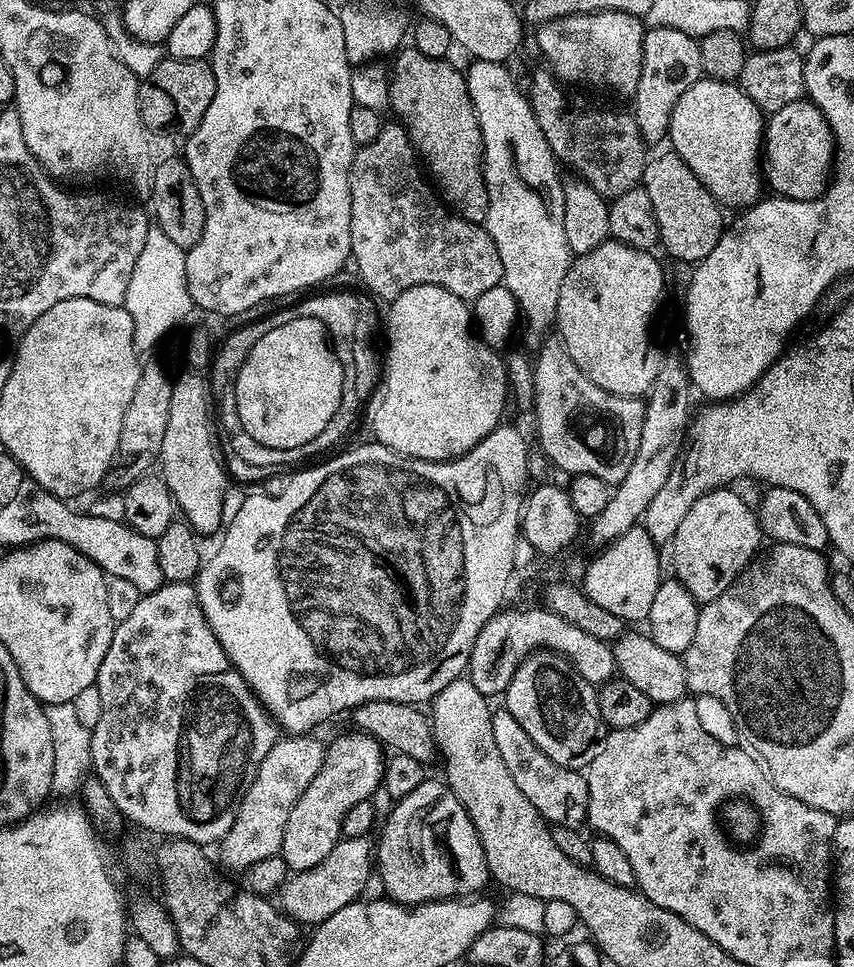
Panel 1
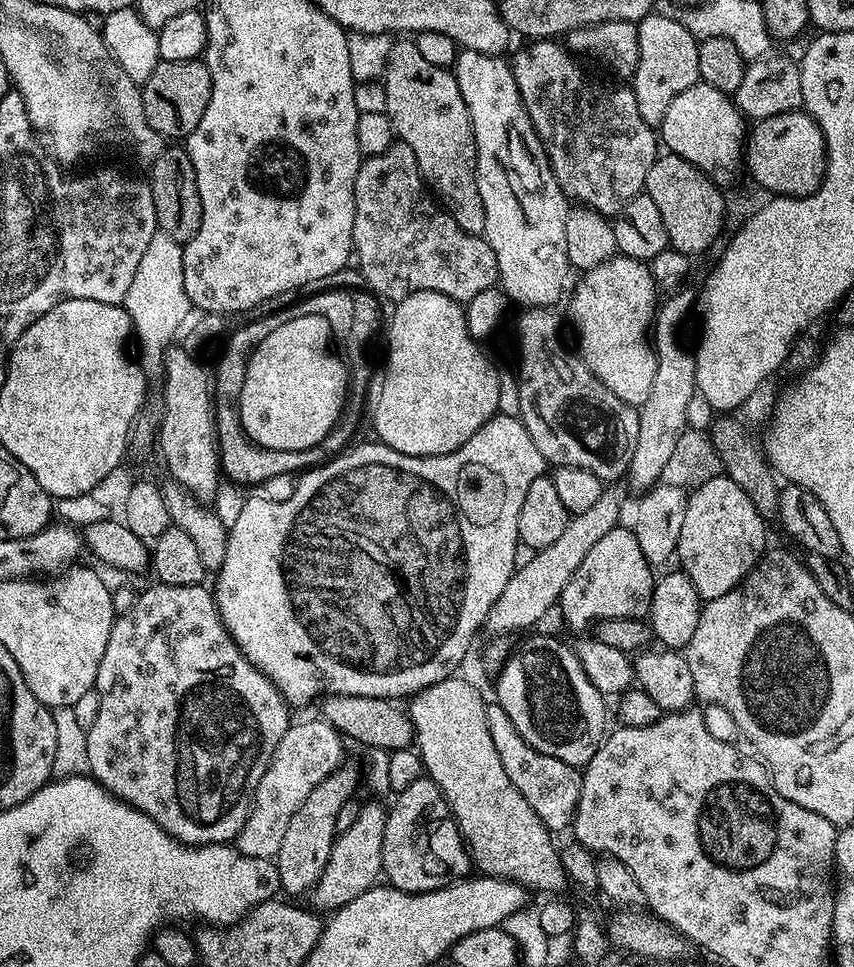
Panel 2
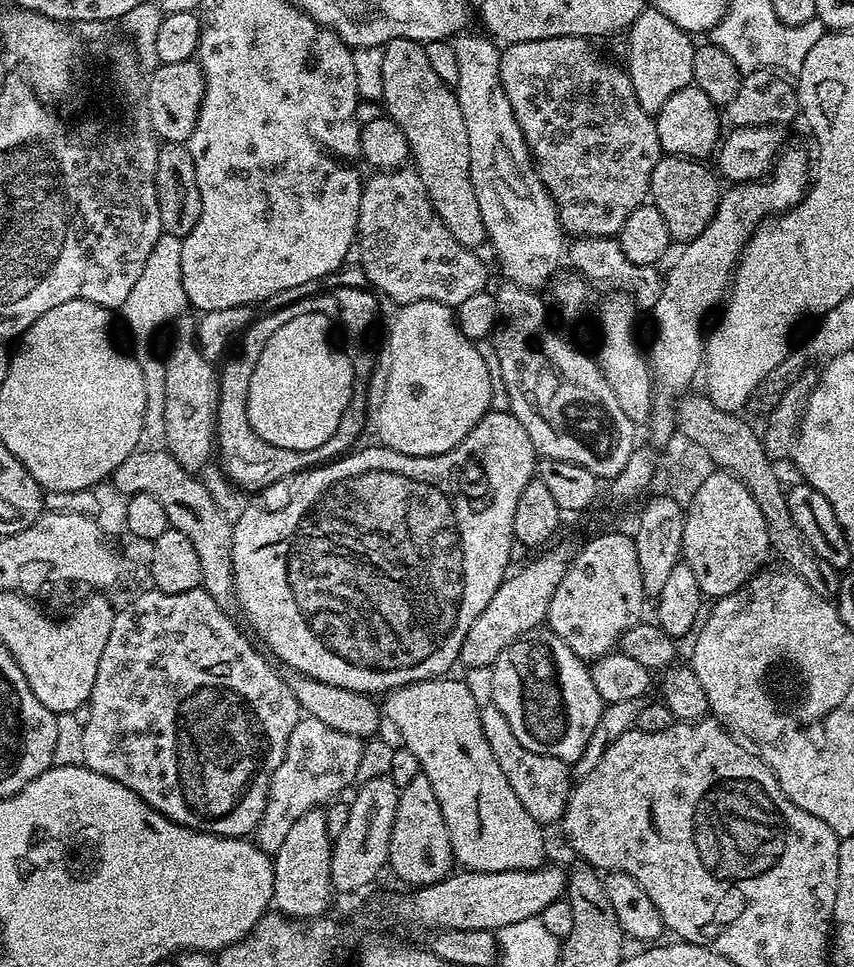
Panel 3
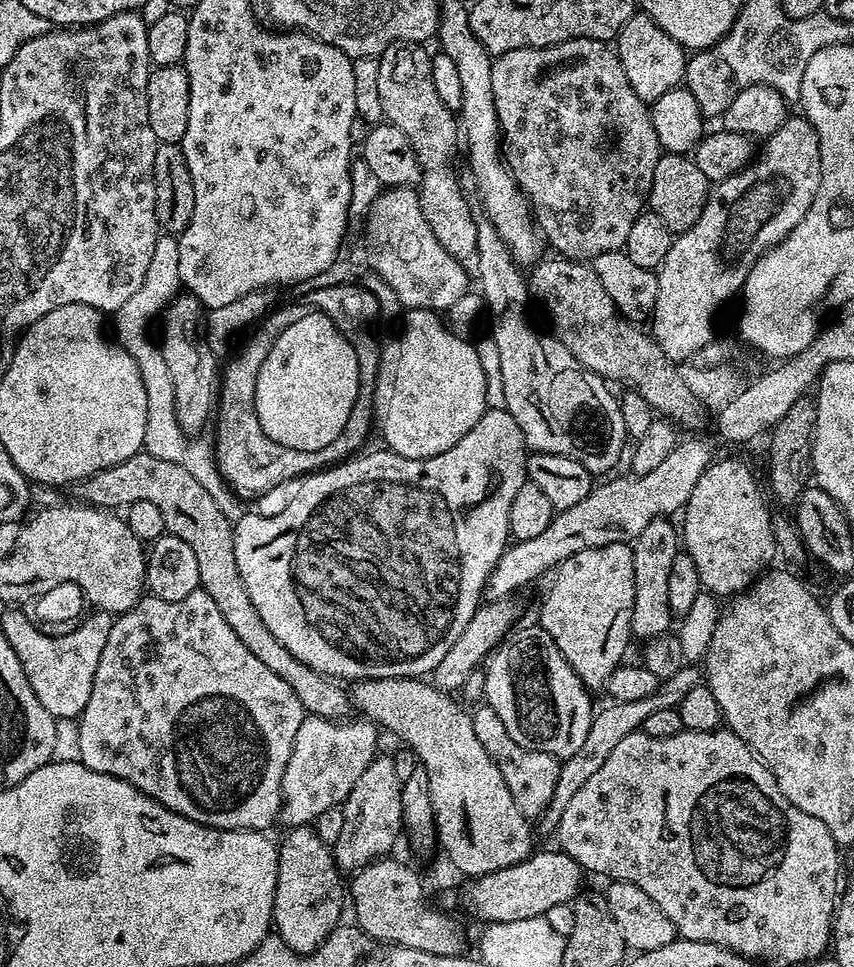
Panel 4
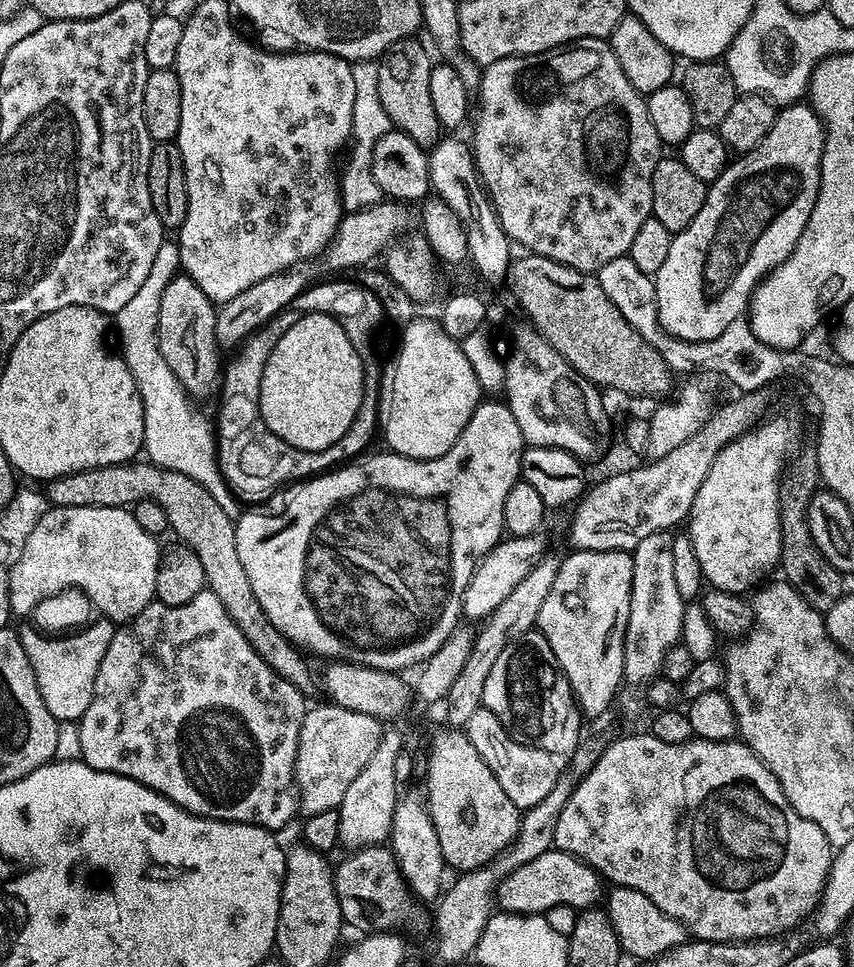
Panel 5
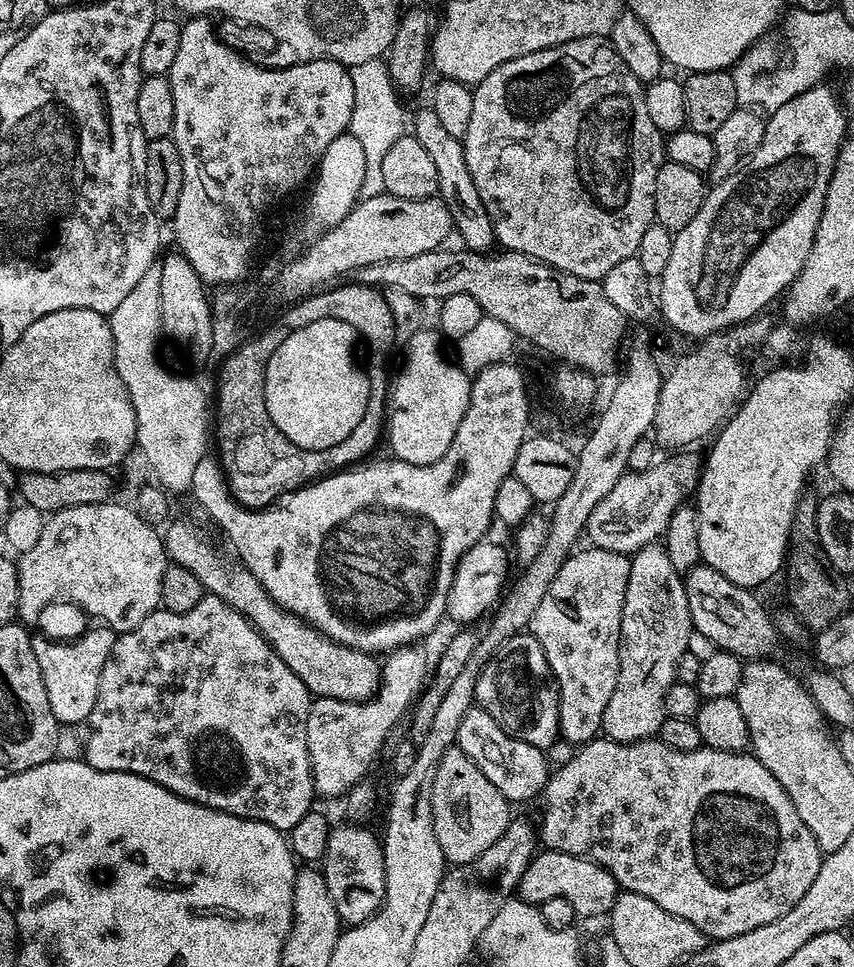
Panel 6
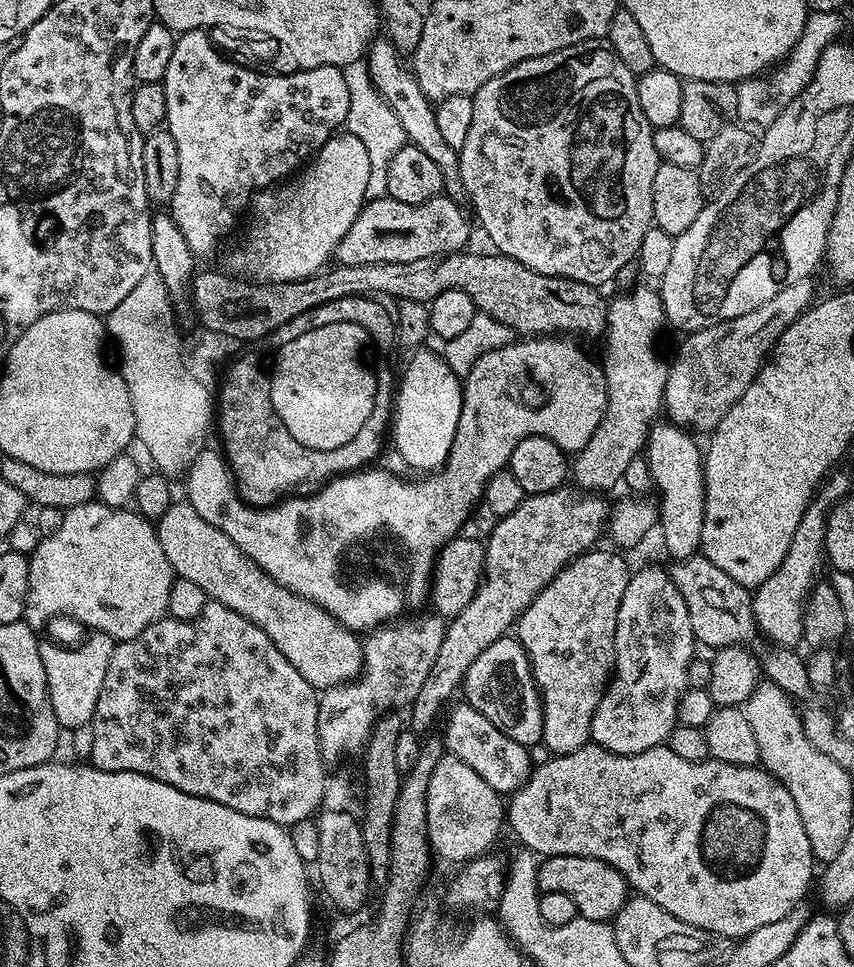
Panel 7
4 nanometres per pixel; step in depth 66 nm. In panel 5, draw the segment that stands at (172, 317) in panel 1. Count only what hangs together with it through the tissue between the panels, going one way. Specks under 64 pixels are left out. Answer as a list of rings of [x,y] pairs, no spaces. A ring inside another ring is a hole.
[[[166,242],[158,246],[158,254],[154,258],[154,266],[150,266],[150,274],[142,287],[122,306],[122,310],[115,313],[114,328],[120,331],[120,348],[126,366],[130,374],[134,374],[134,382],[138,386],[138,394],[143,396],[142,410],[144,411],[144,447],[145,453],[151,448],[164,448],[164,468],[167,464],[188,464],[192,472],[200,472],[202,466],[214,466],[217,464],[217,438],[210,434],[210,424],[200,420],[200,412],[195,408],[193,397],[174,378],[174,370],[166,366],[166,358],[160,356],[160,348],[156,345],[156,327],[158,326],[158,306],[162,306],[162,292],[166,290],[166,282],[181,271],[180,246],[176,242]]]

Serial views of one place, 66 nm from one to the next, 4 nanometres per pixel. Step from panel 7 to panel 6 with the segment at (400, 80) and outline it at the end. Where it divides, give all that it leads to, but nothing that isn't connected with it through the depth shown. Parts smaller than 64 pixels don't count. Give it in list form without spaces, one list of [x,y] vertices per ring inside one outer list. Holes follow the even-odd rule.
[[[431,106],[417,110],[416,121],[413,124],[411,121],[410,128],[416,140],[422,142],[426,155],[432,159],[438,170],[438,196],[450,210],[453,229],[458,236],[460,232],[461,238],[464,239],[463,247],[470,252],[487,253],[496,244],[496,235],[490,222],[490,214],[486,214],[486,206],[482,206],[482,198],[478,198],[474,178],[470,178],[463,139],[450,134],[442,127],[442,121],[438,119],[438,114],[434,114]]]

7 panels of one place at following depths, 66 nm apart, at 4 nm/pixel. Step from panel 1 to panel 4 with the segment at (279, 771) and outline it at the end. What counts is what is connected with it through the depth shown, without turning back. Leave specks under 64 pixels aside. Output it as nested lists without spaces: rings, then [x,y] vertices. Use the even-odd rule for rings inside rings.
[[[305,715],[294,738],[290,762],[286,762],[286,774],[282,774],[280,792],[284,796],[284,805],[280,807],[279,823],[284,824],[285,829],[302,828],[311,825],[318,818],[318,814],[330,810],[330,806],[343,805],[350,790],[354,790],[354,782],[362,778],[362,770],[366,770],[366,766],[370,766],[370,762],[378,755],[376,732],[378,733],[377,725],[367,718],[345,718],[337,722]]]

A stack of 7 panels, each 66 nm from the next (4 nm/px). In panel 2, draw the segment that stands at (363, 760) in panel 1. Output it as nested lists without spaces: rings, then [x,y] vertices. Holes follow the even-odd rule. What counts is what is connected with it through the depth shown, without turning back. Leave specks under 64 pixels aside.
[[[345,762],[332,775],[326,777],[314,790],[310,790],[310,798],[298,806],[294,818],[290,818],[290,826],[286,826],[286,834],[282,838],[282,846],[274,858],[280,888],[288,898],[300,898],[303,894],[311,893],[315,888],[326,862],[330,858],[332,842],[336,839],[336,819],[338,810],[347,800],[357,795],[356,783],[360,780],[360,772],[351,762]]]

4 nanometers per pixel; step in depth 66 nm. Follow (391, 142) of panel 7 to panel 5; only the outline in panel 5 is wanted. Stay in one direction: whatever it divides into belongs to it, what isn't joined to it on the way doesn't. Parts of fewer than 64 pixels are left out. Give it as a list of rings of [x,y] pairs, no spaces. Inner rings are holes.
[[[357,60],[352,64],[354,74],[354,114],[352,115],[351,139],[356,140],[364,160],[356,160],[348,168],[348,177],[343,177],[340,185],[340,203],[345,213],[364,211],[381,203],[385,199],[382,186],[378,186],[374,178],[372,161],[368,159],[372,155],[372,147],[387,132],[393,131],[394,125],[390,114],[386,112],[386,106],[382,106],[382,97],[378,94],[378,70],[379,63],[376,60]]]

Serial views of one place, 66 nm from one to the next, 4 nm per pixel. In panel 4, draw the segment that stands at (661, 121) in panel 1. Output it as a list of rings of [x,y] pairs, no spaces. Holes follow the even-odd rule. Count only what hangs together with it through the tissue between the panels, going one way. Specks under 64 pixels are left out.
[[[637,11],[622,26],[614,41],[616,57],[622,62],[622,70],[626,70],[626,79],[629,80],[634,94],[644,104],[651,106],[666,90],[681,87],[684,79],[684,67],[688,61],[686,49],[679,44],[658,22],[654,22],[642,11]]]

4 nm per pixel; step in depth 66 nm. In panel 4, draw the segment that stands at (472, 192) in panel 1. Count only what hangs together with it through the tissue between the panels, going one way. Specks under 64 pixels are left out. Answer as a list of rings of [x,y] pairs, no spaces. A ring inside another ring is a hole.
[[[400,40],[396,44],[386,46],[386,50],[378,57],[378,98],[382,102],[384,120],[389,124],[398,126],[402,134],[406,134],[406,139],[410,141],[410,146],[414,146],[414,154],[418,154],[421,173],[428,172],[432,177],[419,189],[420,205],[424,211],[426,222],[430,222],[430,230],[434,230],[434,236],[449,254],[454,254],[454,258],[465,262],[472,262],[476,259],[478,250],[478,238],[476,237],[477,217],[472,216],[472,208],[464,201],[464,196],[460,193],[460,188],[456,185],[456,180],[452,176],[440,176],[448,168],[448,163],[456,156],[456,132],[458,136],[458,120],[451,110],[442,106],[442,98],[438,98],[438,93],[434,90],[434,78],[430,78],[430,66],[432,56],[427,52],[423,43],[412,44],[409,40]]]

